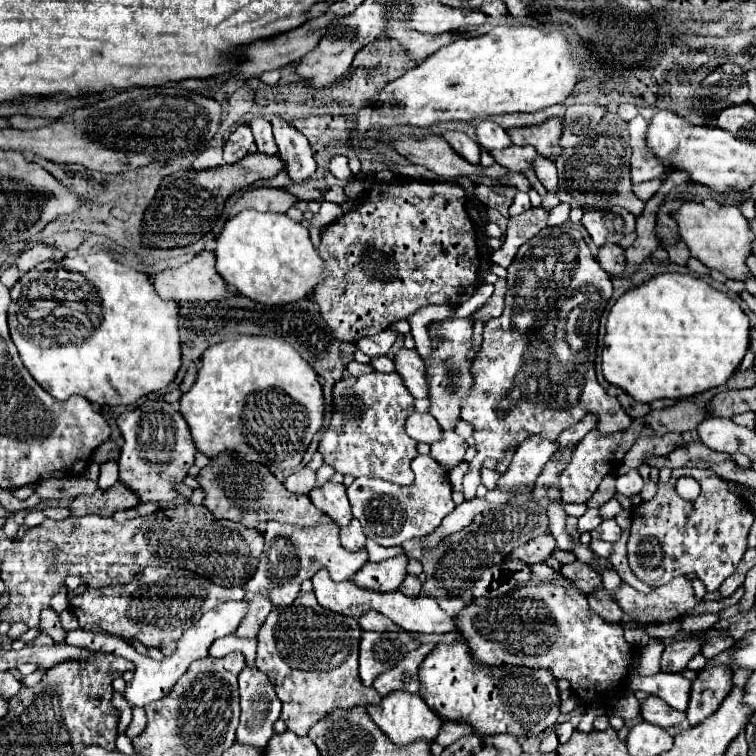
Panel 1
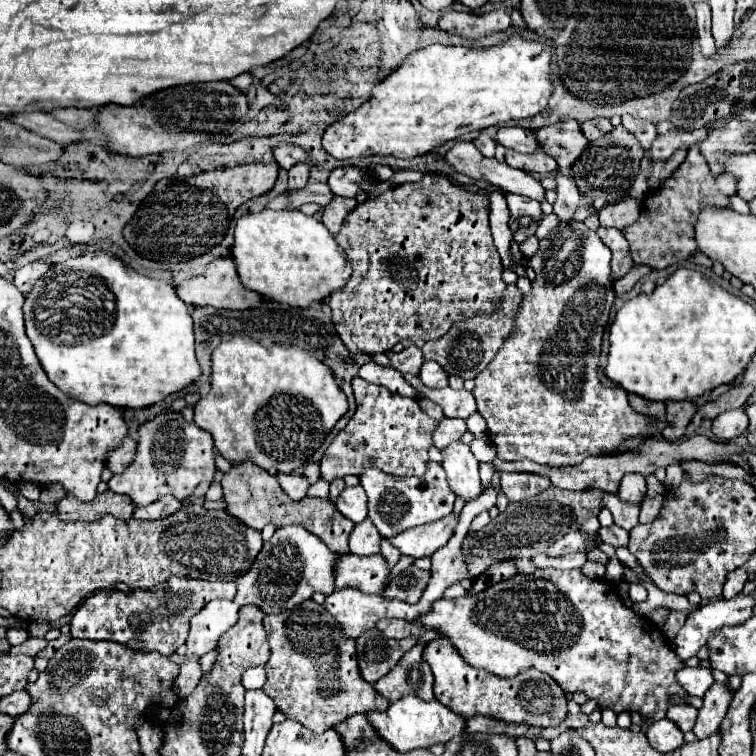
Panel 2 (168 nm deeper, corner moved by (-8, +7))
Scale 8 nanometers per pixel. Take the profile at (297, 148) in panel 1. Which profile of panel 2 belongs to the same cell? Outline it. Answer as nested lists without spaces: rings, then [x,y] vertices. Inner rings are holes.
[[[311,162],[295,164],[295,166],[289,170],[289,184],[287,184],[287,190],[289,190],[289,192],[295,192],[295,190],[305,188],[305,184],[309,182],[309,170],[311,170]]]

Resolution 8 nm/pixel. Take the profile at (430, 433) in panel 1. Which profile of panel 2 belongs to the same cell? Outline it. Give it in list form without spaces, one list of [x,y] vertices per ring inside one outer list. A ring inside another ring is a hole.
[[[441,418],[437,430],[435,430],[435,436],[433,436],[433,442],[439,450],[447,448],[449,444],[457,442],[463,434],[467,432],[467,426],[465,426],[465,420],[461,418]]]

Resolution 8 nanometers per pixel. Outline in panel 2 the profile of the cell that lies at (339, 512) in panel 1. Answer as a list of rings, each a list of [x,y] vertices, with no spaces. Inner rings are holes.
[[[353,486],[353,488],[345,488],[337,500],[335,506],[343,516],[347,516],[349,520],[353,520],[355,524],[363,522],[367,518],[367,494],[361,486]]]

